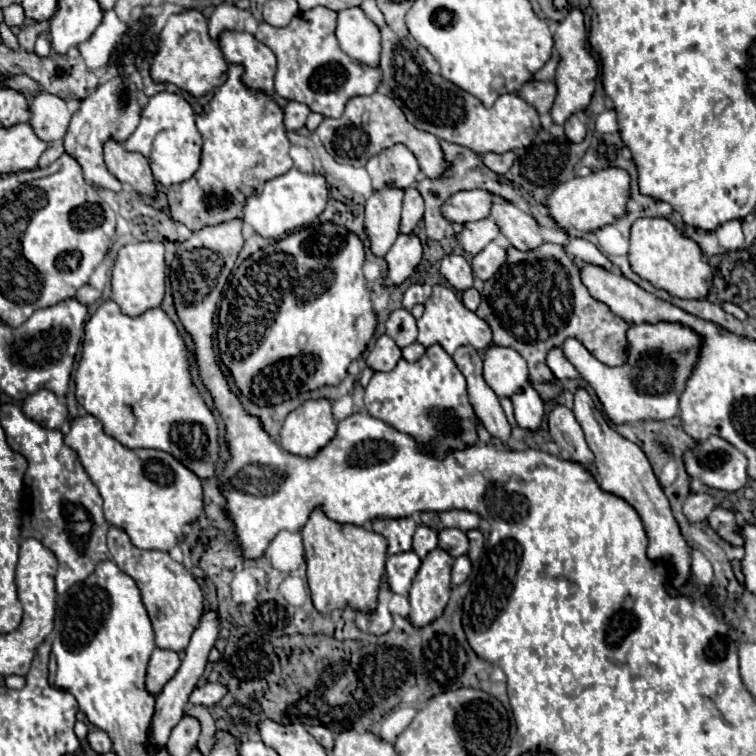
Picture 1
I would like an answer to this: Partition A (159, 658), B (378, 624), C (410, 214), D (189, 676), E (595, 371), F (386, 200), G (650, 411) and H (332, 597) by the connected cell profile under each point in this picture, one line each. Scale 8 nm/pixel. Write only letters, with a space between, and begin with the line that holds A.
A
B
C
D
E G
F
H

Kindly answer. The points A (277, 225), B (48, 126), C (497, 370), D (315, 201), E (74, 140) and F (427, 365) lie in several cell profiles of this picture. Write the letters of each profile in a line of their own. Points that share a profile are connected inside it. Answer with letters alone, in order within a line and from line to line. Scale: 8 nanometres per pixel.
A D
B
C
E
F

